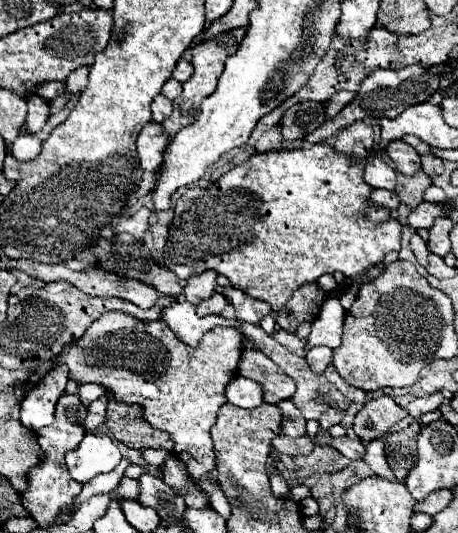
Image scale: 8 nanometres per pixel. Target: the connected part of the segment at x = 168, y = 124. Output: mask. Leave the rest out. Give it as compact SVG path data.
M235 28L235 30L229 30L229 32L223 32L223 34L217 34L215 38L209 38L209 40L203 40L203 42L197 42L189 48L191 52L191 64L193 64L193 76L183 82L183 92L181 92L181 102L179 100L173 100L173 114L169 116L169 120L163 122L165 126L165 132L169 136L175 136L183 126L189 126L197 116L199 116L199 106L203 102L203 98L207 98L209 94L215 92L215 86L217 86L217 78L221 76L223 72L223 66L225 66L225 58L231 56L241 40L245 36L245 28Z

